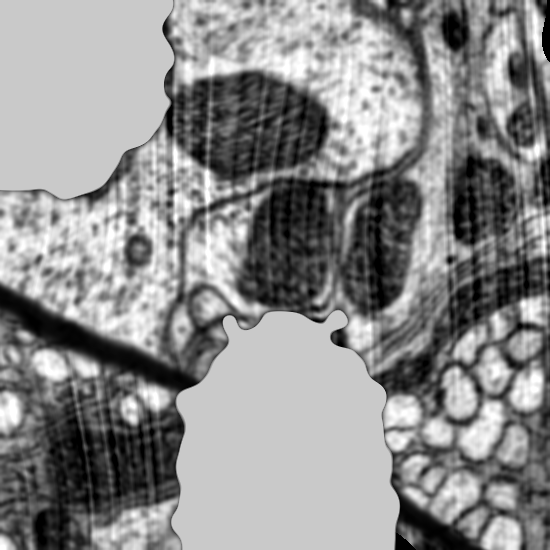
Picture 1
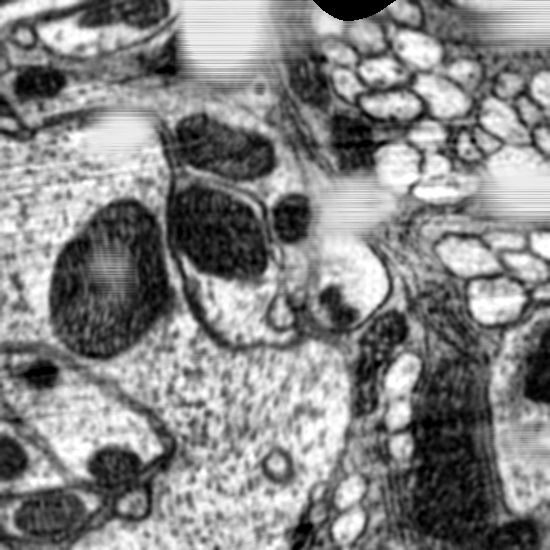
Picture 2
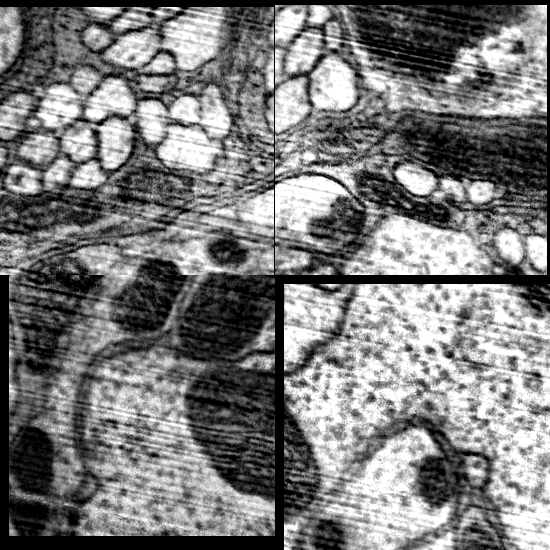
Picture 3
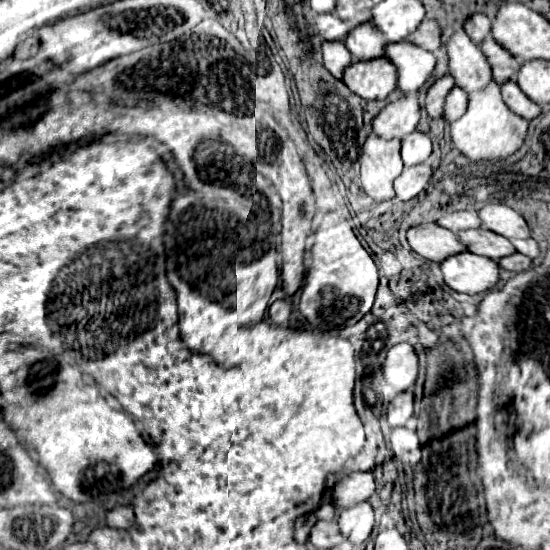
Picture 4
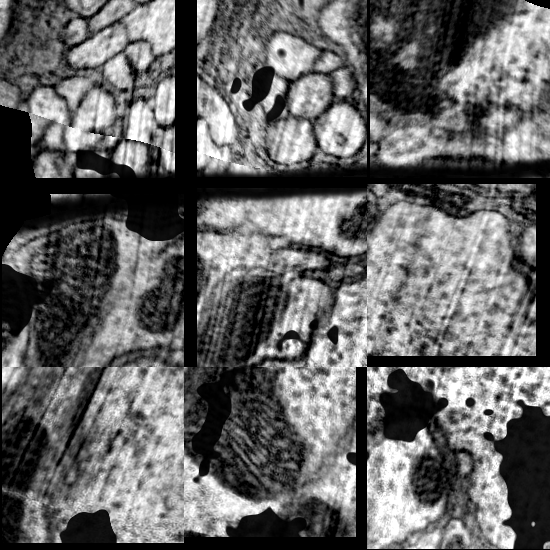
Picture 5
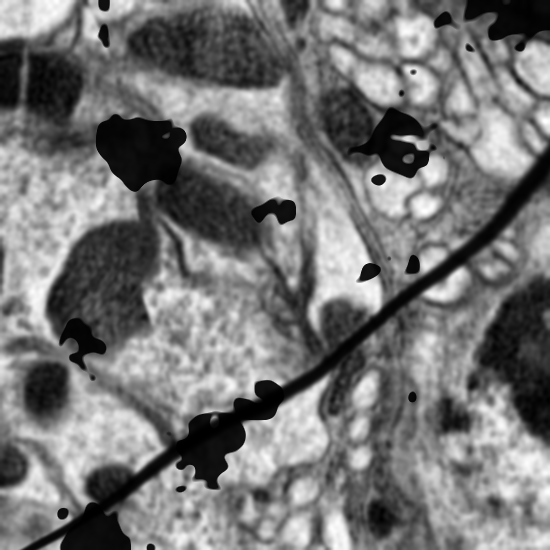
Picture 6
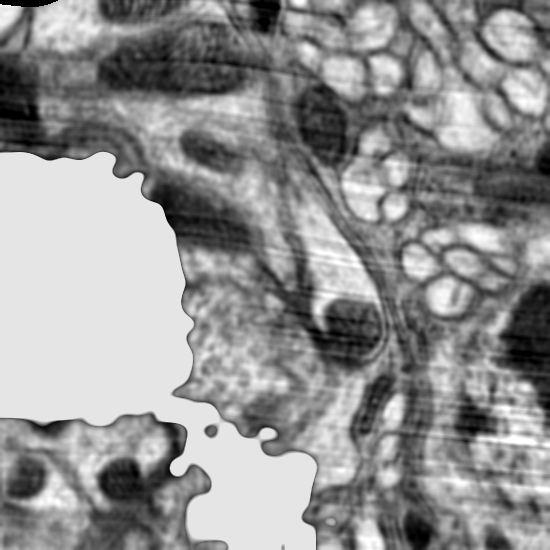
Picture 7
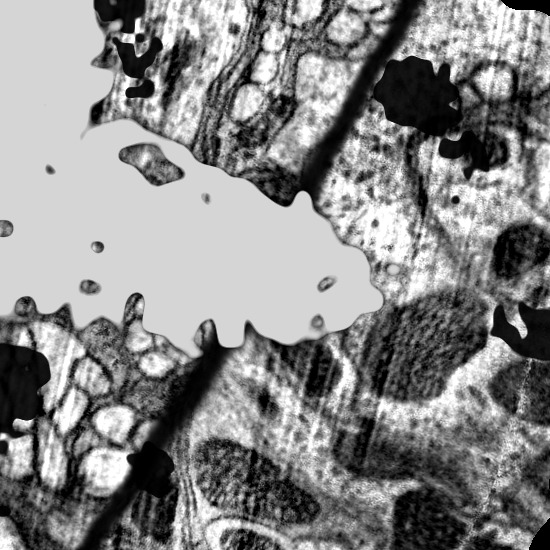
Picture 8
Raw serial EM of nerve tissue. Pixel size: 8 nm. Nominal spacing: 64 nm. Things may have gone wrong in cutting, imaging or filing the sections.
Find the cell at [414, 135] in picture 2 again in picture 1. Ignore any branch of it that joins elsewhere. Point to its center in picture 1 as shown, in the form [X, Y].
[436, 433]

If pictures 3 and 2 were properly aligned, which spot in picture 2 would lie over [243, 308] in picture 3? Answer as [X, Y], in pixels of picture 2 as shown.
[218, 245]

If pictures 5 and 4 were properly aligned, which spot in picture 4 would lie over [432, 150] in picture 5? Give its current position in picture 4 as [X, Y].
[473, 362]

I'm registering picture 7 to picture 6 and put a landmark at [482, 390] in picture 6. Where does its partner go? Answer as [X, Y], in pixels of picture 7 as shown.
[503, 391]

